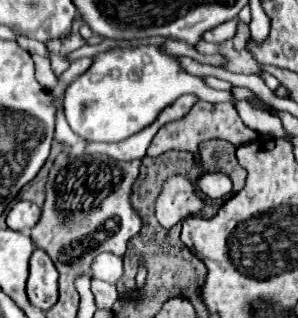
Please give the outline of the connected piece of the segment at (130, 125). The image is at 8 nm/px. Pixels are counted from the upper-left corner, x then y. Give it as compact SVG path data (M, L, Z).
M154 45L112 49L108 53L96 55L92 67L70 83L64 95L64 113L72 131L82 139L90 143L112 143L122 141L150 125L166 105L184 93L192 93L210 103L224 103L232 99L230 91L212 89L200 77L188 75L176 57L162 55Z

